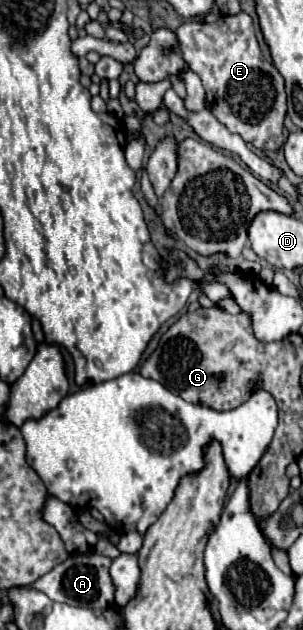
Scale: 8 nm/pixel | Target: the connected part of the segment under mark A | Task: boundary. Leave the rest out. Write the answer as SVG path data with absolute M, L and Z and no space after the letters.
M96 552L86 554L72 554L66 562L52 568L48 574L38 578L32 588L44 592L56 602L66 602L70 606L82 606L82 608L108 608L114 604L114 582L110 578L110 564L112 560L108 556L98 556Z

